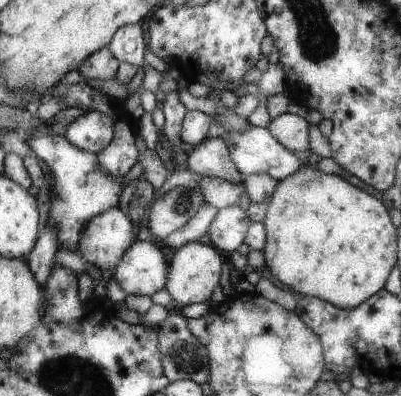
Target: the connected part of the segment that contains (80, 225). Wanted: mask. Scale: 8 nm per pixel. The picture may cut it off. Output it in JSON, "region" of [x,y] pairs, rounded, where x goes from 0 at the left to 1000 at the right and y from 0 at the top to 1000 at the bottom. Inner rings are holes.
{"region":[[[90,338],[72,354],[60,348],[65,346],[57,346],[57,354],[72,376],[87,386],[95,402],[112,409],[137,452],[135,472],[115,462],[127,508],[117,566],[145,576],[152,629],[165,626],[185,639],[195,636],[197,619],[202,619],[202,588],[207,588],[212,568],[232,548],[242,548],[282,523],[302,528],[297,508],[307,477],[297,465],[304,447],[272,442],[272,432],[262,432],[262,422],[252,422],[244,389],[182,366],[160,343],[122,338],[110,346]],[[182,624],[190,624],[190,631],[180,631]]]}

